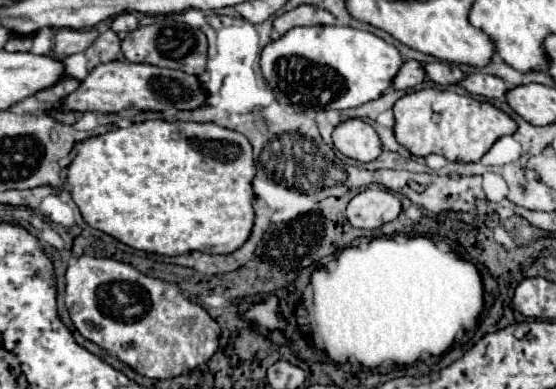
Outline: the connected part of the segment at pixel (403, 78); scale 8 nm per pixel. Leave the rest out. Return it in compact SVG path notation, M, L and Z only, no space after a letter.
M406 61L402 69L398 71L398 75L394 77L392 87L394 89L414 89L416 85L424 83L424 79L426 79L424 65L418 61Z

